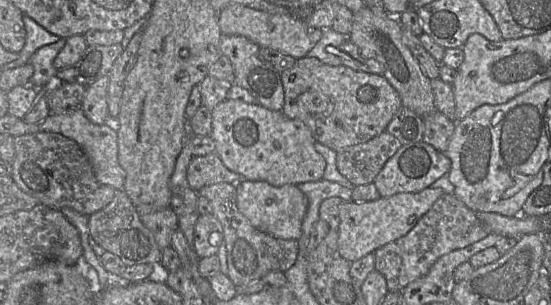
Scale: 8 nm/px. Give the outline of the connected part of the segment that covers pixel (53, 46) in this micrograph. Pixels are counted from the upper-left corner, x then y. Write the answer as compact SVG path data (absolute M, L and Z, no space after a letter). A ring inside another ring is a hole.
M60 38L58 41L44 45L40 47L37 51L35 51L32 56L29 58L29 62L34 67L34 75L32 76L32 82L35 84L35 87L44 87L45 93L50 88L55 88L57 85L60 85L61 83L69 83L69 82L63 82L59 79L57 79L57 68L54 67L53 61L55 57L58 55L58 53L61 51L61 49L64 47L66 40Z

